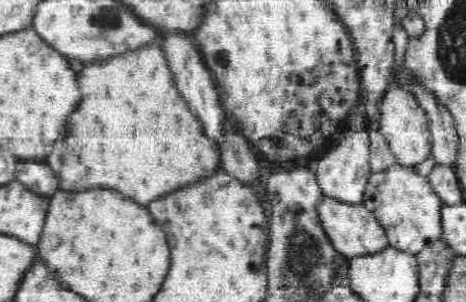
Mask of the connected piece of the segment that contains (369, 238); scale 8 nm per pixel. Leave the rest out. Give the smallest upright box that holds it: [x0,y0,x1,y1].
[317,197,390,260]

